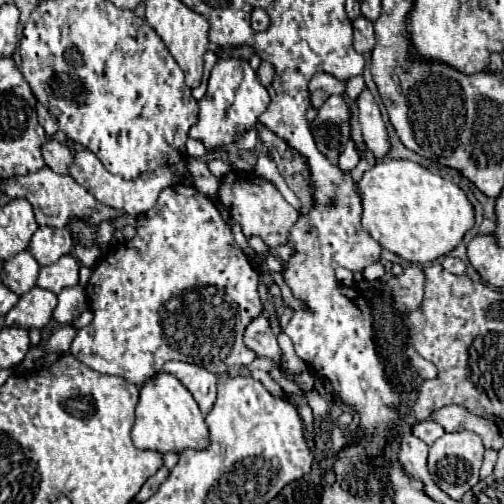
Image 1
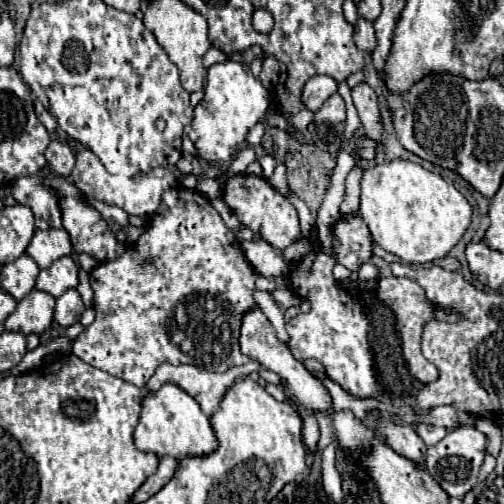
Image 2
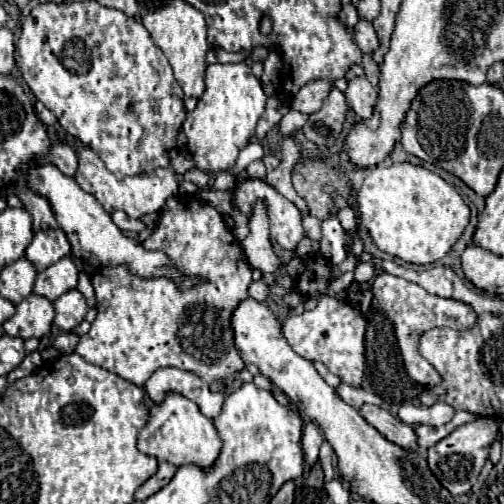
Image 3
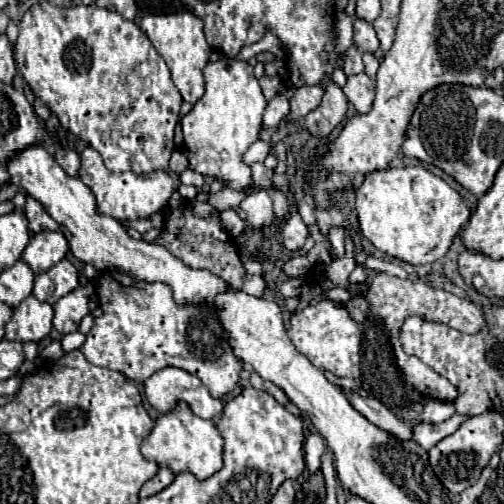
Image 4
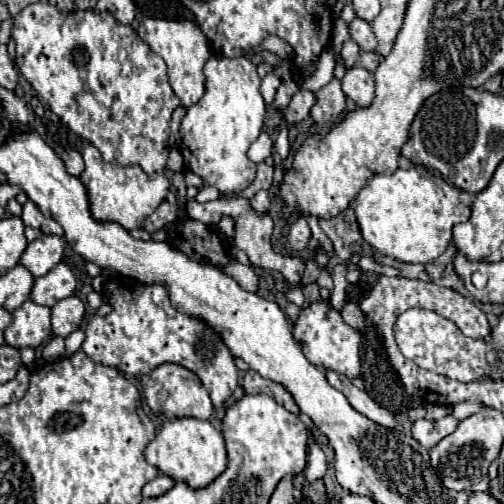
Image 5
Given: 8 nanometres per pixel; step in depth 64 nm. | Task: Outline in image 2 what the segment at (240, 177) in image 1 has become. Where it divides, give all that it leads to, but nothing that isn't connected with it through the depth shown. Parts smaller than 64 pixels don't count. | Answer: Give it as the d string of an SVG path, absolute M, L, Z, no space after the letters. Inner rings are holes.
M244 174L244 176L228 178L224 186L224 202L238 216L242 224L246 224L254 232L260 232L264 240L268 240L278 250L288 248L300 238L300 224L298 224L296 208L288 202L286 196L282 196L272 184L268 184L260 176Z

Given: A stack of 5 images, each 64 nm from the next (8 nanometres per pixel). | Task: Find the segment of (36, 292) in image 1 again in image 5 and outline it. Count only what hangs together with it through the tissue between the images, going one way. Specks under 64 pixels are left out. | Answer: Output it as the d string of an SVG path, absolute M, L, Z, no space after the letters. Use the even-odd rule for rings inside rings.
M26 300L12 314L12 324L4 332L4 340L12 348L38 348L50 336L50 308Z

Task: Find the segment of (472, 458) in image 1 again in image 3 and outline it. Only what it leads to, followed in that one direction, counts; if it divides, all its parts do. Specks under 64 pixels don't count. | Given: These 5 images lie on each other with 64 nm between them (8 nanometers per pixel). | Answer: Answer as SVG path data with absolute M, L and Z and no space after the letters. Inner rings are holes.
M494 416L476 418L474 422L468 422L456 428L452 434L442 438L434 448L428 448L428 466L452 496L466 494L476 484L478 474L484 462L488 460L490 446L494 440L498 440L498 424L500 422Z

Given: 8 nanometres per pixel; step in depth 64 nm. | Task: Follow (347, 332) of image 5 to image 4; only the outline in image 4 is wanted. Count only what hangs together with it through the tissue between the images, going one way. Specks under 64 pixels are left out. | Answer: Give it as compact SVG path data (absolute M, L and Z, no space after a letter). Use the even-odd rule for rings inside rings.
M320 302L316 306L316 318L292 318L288 336L298 352L302 352L316 368L328 370L336 376L360 378L360 348L362 348L362 326L348 316L346 308L334 302Z

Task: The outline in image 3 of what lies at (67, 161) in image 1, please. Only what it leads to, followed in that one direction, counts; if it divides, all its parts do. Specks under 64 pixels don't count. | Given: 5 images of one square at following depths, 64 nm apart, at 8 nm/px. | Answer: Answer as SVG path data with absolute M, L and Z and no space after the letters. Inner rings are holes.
M52 146L50 154L48 154L48 162L56 164L60 168L60 172L64 172L66 176L74 176L76 168L78 168L78 158L76 158L76 152L68 146Z

